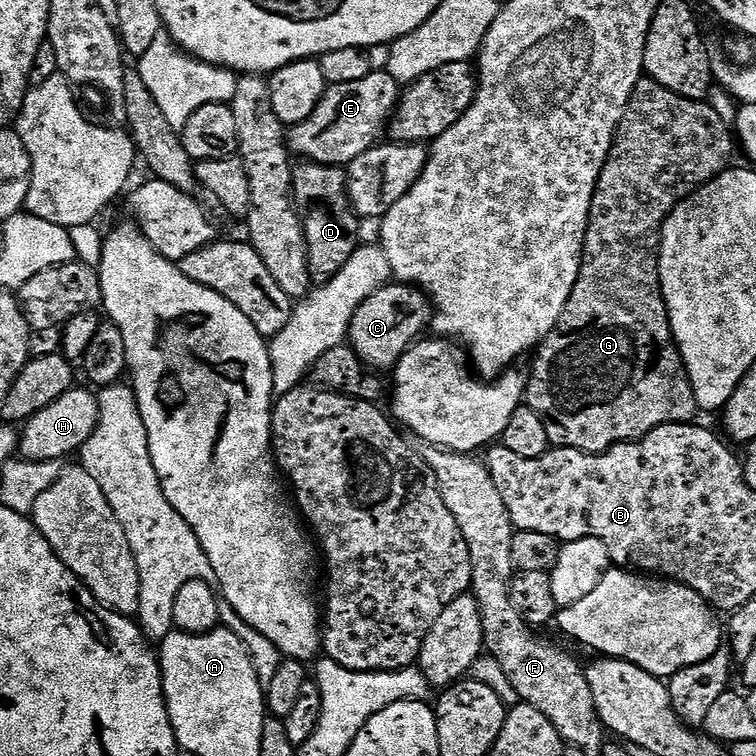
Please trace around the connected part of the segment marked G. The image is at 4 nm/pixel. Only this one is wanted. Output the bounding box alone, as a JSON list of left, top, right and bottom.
[524,78,734,452]

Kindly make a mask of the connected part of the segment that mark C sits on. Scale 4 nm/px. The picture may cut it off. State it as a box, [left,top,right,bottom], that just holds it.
[346,282,430,370]

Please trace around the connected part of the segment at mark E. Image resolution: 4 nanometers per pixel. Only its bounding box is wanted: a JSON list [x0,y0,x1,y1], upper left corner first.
[286,70,402,166]

